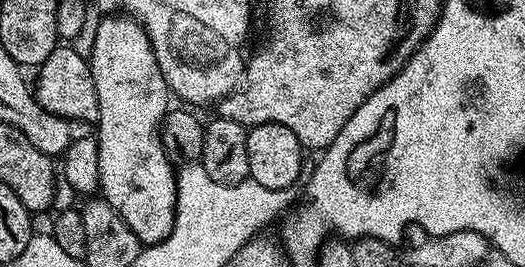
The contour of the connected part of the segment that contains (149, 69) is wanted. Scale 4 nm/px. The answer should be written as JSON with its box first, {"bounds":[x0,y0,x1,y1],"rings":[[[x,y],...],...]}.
{"bounds":[90,16,177,246],"rings":[[[130,16],[101,19],[90,53],[92,87],[100,110],[100,131],[94,134],[98,141],[99,191],[141,244],[157,246],[166,233],[164,206],[172,208],[176,204],[177,171],[174,166],[172,170],[162,137],[170,91],[144,27],[137,21],[130,24]]]}

